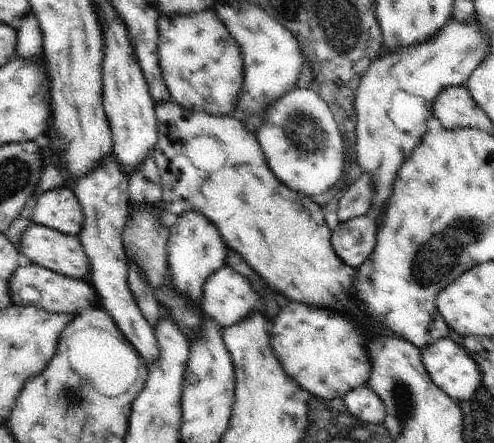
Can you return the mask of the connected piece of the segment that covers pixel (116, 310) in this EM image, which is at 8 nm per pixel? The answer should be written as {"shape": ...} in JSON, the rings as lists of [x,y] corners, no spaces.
{"shape":[[[109,153],[107,157],[103,157],[101,165],[95,171],[78,179],[72,190],[83,210],[84,224],[78,238],[85,255],[89,257],[91,283],[99,297],[99,307],[111,314],[117,327],[123,331],[123,335],[139,351],[142,363],[148,366],[152,364],[151,361],[159,357],[159,345],[154,329],[143,317],[141,309],[135,303],[135,297],[131,295],[127,287],[127,255],[125,255],[125,245],[123,245],[123,229],[129,217],[129,187],[127,173],[123,171],[115,155]]]}

